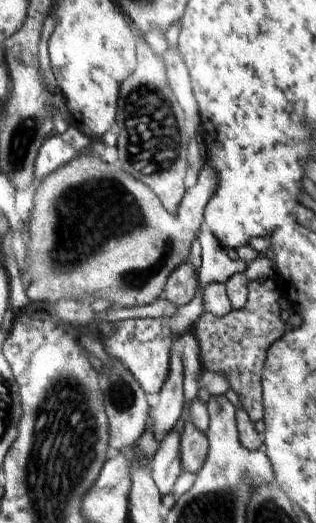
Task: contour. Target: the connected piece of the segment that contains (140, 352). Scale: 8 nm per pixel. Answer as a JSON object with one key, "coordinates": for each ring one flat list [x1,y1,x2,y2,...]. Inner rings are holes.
{"coordinates":[[135,318,115,324,118,330,114,335,96,338,104,345,108,355,118,358,128,367,146,394,158,394,170,370,171,348,175,337,172,331,155,318]]}

